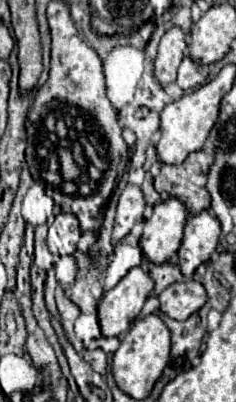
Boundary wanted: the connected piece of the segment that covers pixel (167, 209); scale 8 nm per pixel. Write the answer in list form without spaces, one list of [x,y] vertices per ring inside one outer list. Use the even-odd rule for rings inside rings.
[[[168,197],[154,205],[154,213],[146,219],[144,233],[140,237],[142,253],[152,263],[164,263],[178,251],[186,215],[186,205],[178,197]]]

